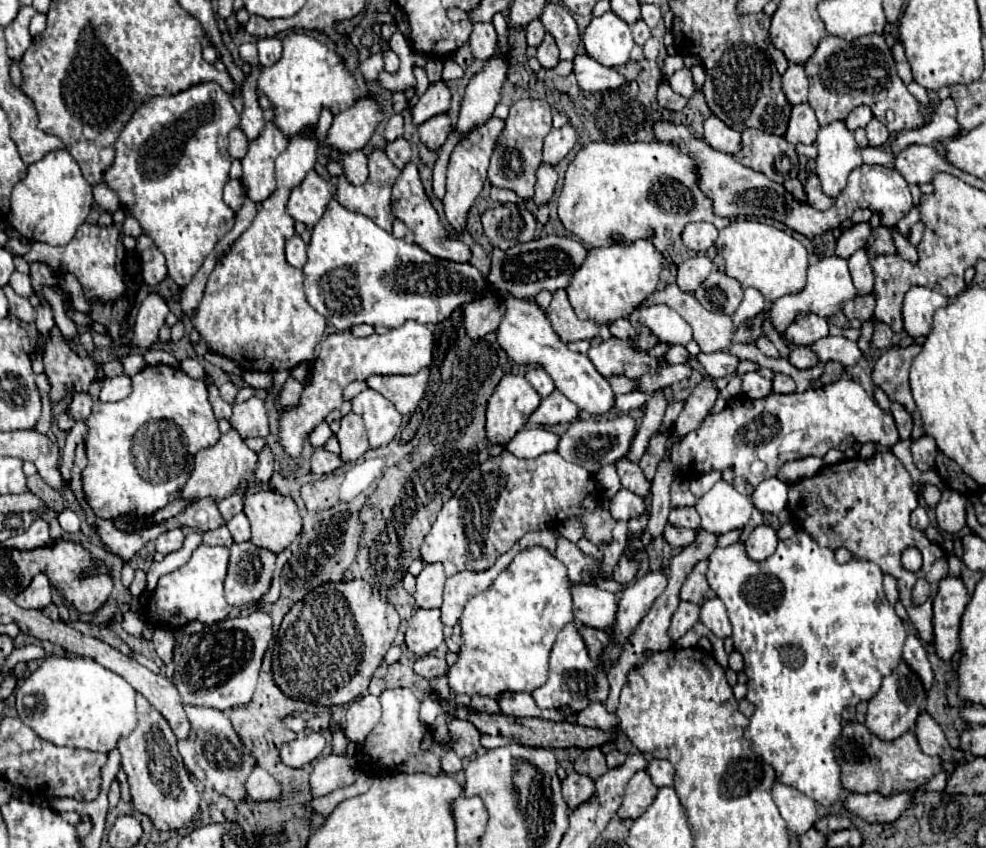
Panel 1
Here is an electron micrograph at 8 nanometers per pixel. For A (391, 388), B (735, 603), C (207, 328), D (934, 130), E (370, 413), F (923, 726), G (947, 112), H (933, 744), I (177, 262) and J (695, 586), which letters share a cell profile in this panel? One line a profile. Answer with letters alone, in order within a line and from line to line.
A
B
C
D G
E
F H
I
J

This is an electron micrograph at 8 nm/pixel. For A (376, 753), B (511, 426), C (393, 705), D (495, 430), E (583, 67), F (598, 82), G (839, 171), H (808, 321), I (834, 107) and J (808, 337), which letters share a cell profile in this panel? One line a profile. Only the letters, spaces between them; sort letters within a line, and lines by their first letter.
A C
B D
E F
G
H J
I

